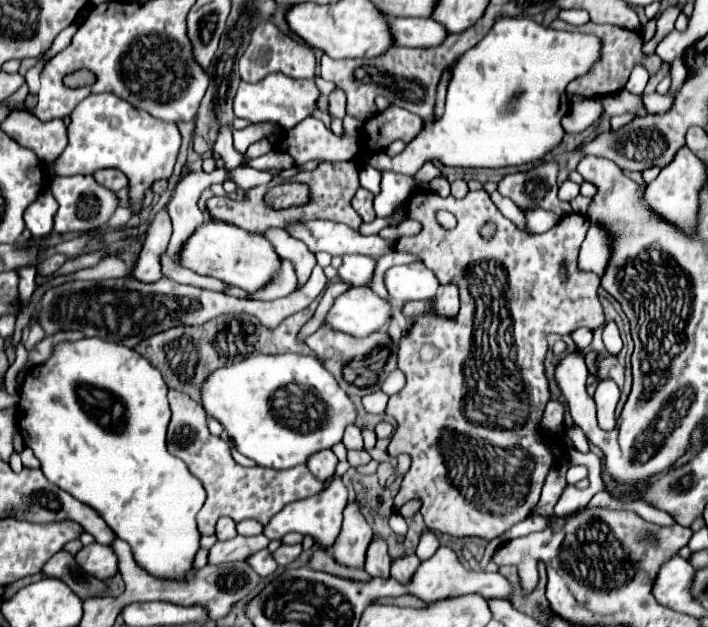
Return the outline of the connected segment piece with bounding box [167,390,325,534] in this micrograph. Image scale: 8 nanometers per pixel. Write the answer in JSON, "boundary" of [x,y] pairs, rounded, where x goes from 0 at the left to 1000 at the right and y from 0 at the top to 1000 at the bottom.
{"boundary":[[[239,622],[239,644],[244,663],[236,689],[236,715],[244,727],[256,730],[267,743],[270,756],[284,766],[292,785],[292,801],[278,820],[284,852],[304,852],[304,836],[312,823],[323,823],[332,833],[340,833],[343,826],[360,826],[369,836],[377,836],[408,801],[436,794],[459,778],[453,766],[436,756],[434,743],[417,743],[408,750],[338,743],[326,727],[323,708],[295,689],[292,660],[275,638],[250,622]]]}

